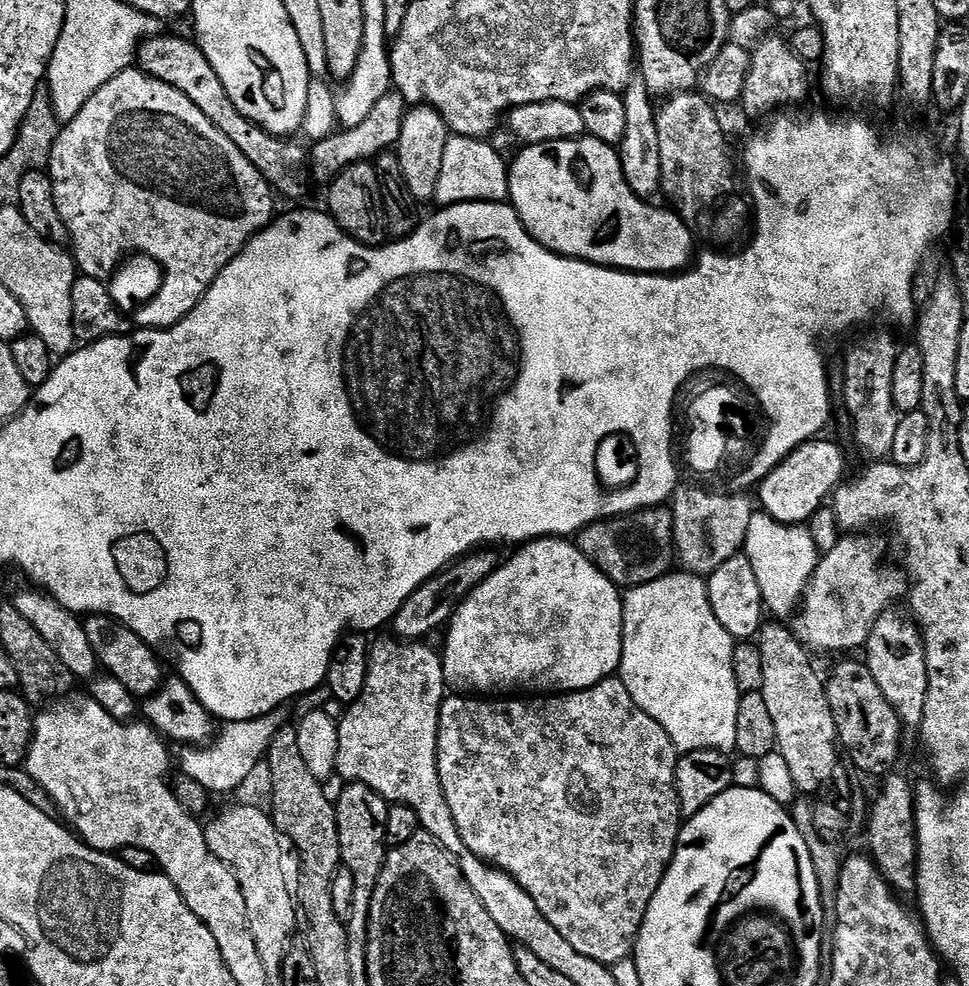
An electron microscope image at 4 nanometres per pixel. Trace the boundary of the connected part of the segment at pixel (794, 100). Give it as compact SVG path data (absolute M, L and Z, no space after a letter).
M777 34L765 36L755 49L751 51L750 70L744 79L744 92L739 103L744 104L744 112L748 116L764 116L784 110L787 104L800 104L808 96L809 65L794 54L791 43Z

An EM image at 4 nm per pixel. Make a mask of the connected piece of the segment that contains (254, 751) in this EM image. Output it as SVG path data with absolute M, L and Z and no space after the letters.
M277 710L253 720L234 720L225 723L211 742L203 746L188 746L181 751L184 753L181 754L180 760L178 756L179 771L194 778L194 782L199 782L210 794L235 793L236 788L242 786L243 780L250 775L250 770L254 770L254 766L261 764L267 757L274 734L278 734L278 730L285 727L284 714L283 711Z

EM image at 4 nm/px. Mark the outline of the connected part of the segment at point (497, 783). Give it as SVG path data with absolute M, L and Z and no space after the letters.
M609 678L581 692L552 694L547 698L469 698L464 694L445 695L440 707L436 757L438 758L438 774L442 782L442 790L446 794L446 802L450 802L450 814L454 814L454 826L458 826L458 834L462 838L464 845L479 860L484 860L494 868L500 868L510 878L514 878L514 882L518 882L518 886L522 886L522 890L526 890L526 894L530 894L530 898L534 898L534 906L538 906L538 910L544 915L546 922L550 922L550 926L554 926L554 930L558 930L558 934L562 934L562 938L566 938L566 942L570 942L570 946L574 946L574 950L578 950L578 954L582 954L599 964L609 966L629 959L633 955L636 946L636 935L639 934L642 922L646 918L646 910L666 874L668 864L672 861L672 855L676 852L676 841L680 838L682 817L680 815L680 799L676 794L678 753L674 742L670 742L670 734L666 734L666 730L662 730L662 726L658 726L658 722L654 722L654 718L650 718L650 714L646 714L646 710L642 710L638 706L638 702L634 702L634 698L630 698L630 690L626 690L623 682L619 678Z

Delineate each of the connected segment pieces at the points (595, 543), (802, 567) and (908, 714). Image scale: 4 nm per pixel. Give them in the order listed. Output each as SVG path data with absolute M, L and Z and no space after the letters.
M667 507L645 508L615 518L597 519L576 533L576 543L590 562L621 589L637 588L668 575L674 568L672 513Z
M763 510L753 511L750 530L746 530L742 554L750 562L750 566L754 566L754 574L758 577L758 590L762 590L765 609L769 613L773 612L776 615L773 617L776 618L791 617L797 611L816 564L821 558L821 553L817 552L814 546L814 538L810 538L808 527L783 524Z
M887 610L881 613L874 622L870 630L867 644L862 649L863 659L868 665L868 673L878 682L878 690L886 694L886 702L896 711L896 716L900 719L901 725L905 729L919 729L926 714L926 690L928 689L928 671L926 670L926 654L924 653L924 639L920 637L920 629L907 615L900 612Z

